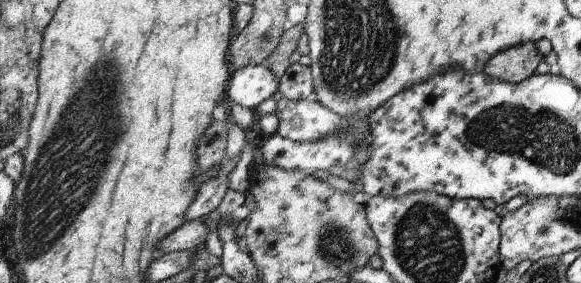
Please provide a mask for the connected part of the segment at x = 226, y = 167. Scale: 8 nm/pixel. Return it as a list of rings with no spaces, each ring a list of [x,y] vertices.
[[[232,158],[227,160],[221,165],[221,170],[215,178],[211,180],[205,180],[203,186],[197,191],[195,200],[191,202],[191,206],[185,210],[183,214],[183,220],[185,223],[191,222],[191,220],[201,219],[203,216],[215,215],[215,211],[218,210],[219,204],[227,190],[229,189],[229,174],[233,172],[233,168],[237,166],[237,159]]]

